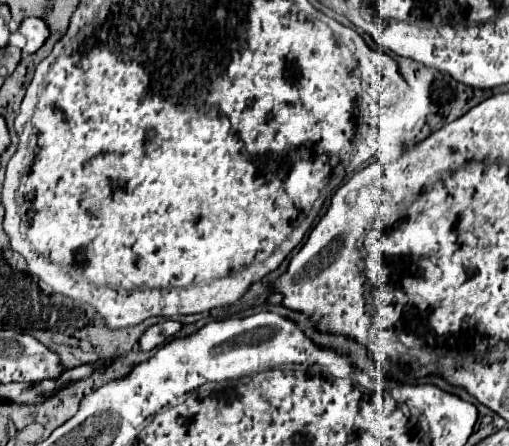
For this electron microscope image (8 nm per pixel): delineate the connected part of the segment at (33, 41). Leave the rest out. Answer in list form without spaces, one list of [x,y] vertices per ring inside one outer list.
[[[38,17],[24,19],[18,31],[28,39],[28,43],[26,43],[26,47],[24,47],[24,53],[28,53],[28,55],[36,53],[36,51],[42,47],[42,43],[50,37],[48,25],[42,23],[42,19],[38,19]]]

